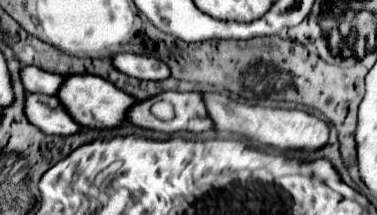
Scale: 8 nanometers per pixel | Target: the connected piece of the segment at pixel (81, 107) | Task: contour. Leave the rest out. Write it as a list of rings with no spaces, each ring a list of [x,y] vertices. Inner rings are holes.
[[[69,75],[65,77],[65,87],[61,89],[61,95],[57,95],[61,103],[65,103],[69,115],[73,113],[73,119],[85,129],[117,129],[127,121],[127,111],[137,103],[135,97],[127,95],[125,91],[117,89],[111,81],[105,81],[97,75]]]

